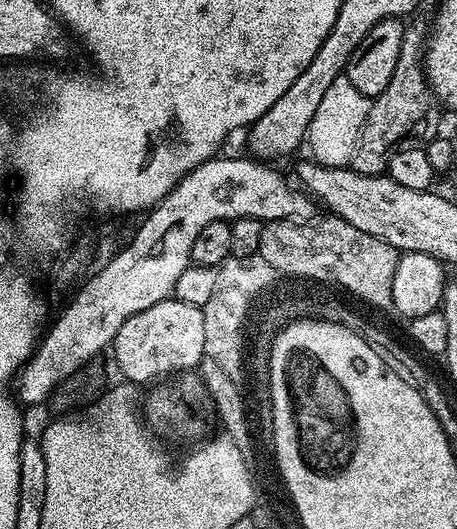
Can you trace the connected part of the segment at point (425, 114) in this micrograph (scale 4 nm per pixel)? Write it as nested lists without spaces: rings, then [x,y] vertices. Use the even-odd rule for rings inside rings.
[[[413,18],[405,24],[402,46],[399,49],[398,62],[394,65],[393,76],[382,93],[376,95],[370,103],[368,117],[359,133],[355,153],[352,155],[349,167],[362,176],[376,176],[387,172],[391,153],[412,131],[422,123],[434,129],[440,121],[439,104],[433,101],[428,90],[428,80],[424,73],[424,48],[430,30],[429,22]]]

